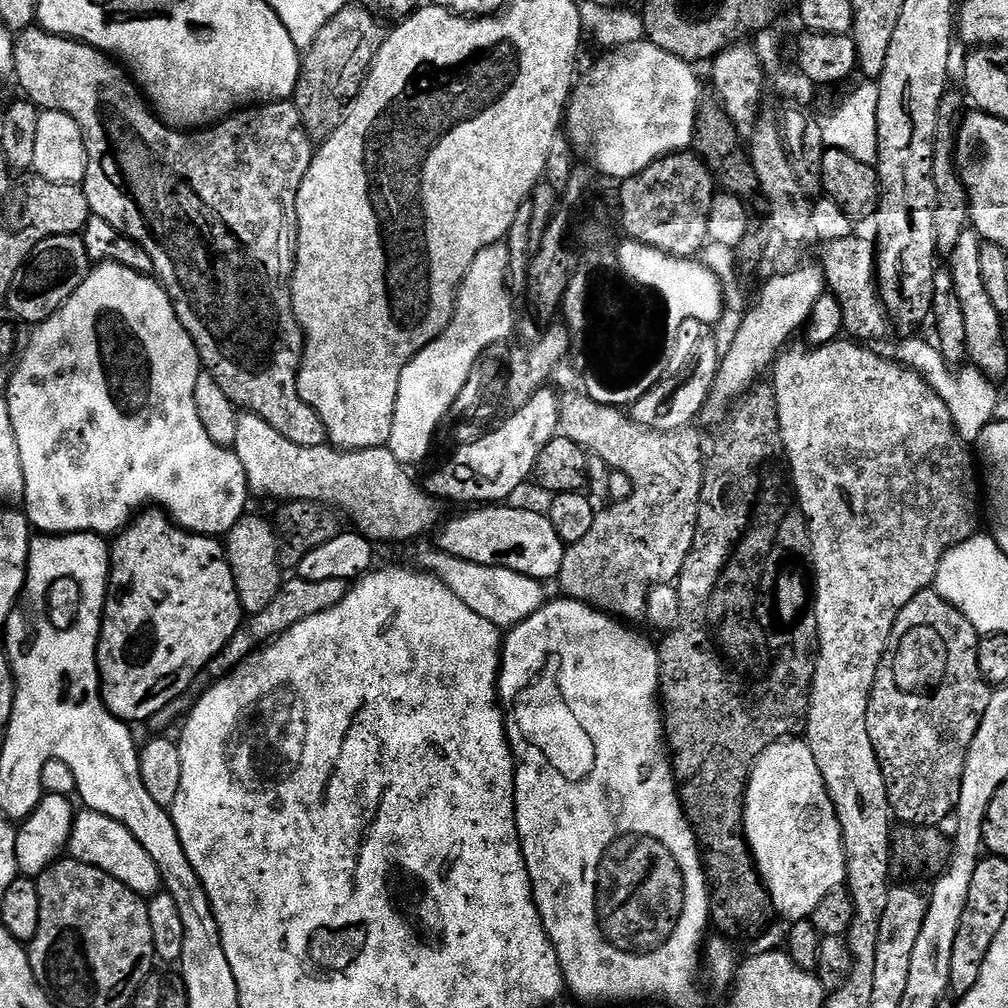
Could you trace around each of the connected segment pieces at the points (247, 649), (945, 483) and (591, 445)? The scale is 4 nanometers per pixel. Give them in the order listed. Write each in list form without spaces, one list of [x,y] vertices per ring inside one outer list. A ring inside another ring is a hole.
[[[299,578],[285,579],[281,583],[279,592],[271,597],[270,602],[265,603],[262,611],[249,615],[241,623],[234,638],[230,638],[227,646],[210,661],[207,671],[213,672],[216,678],[228,676],[233,670],[239,669],[249,656],[263,649],[265,644],[276,640],[283,632],[298,626],[298,622],[306,622],[306,618],[314,618],[314,614],[322,614],[322,610],[330,610],[338,606],[338,602],[346,598],[349,587],[349,581],[338,578],[330,578],[327,582],[310,582]]]
[[[837,338],[831,344],[803,347],[789,347],[777,355],[771,369],[773,372],[770,387],[776,393],[778,422],[784,443],[786,468],[790,473],[790,484],[800,509],[804,511],[808,533],[812,539],[814,615],[818,622],[818,651],[812,690],[819,690],[823,696],[828,696],[828,692],[832,692],[832,696],[842,698],[849,696],[848,708],[866,718],[874,678],[878,674],[878,666],[882,662],[884,652],[888,649],[888,639],[894,630],[898,614],[919,592],[927,592],[935,585],[938,566],[944,555],[956,544],[966,542],[977,535],[976,515],[979,512],[981,515],[982,512],[982,484],[978,479],[973,453],[969,445],[956,433],[946,402],[938,398],[936,391],[917,372],[905,368],[903,364],[897,364],[895,360],[882,358],[871,347],[848,338]]]
[[[584,390],[559,393],[559,435],[570,438],[589,453],[598,455],[611,471],[626,474],[632,483],[630,498],[613,503],[612,508],[597,511],[594,526],[582,542],[567,545],[562,558],[558,585],[565,597],[607,612],[624,622],[636,622],[648,610],[648,592],[655,584],[672,584],[679,577],[682,566],[694,546],[696,519],[700,509],[700,491],[704,485],[706,448],[700,445],[695,427],[679,428],[673,432],[659,432],[642,426],[623,407],[596,402]]]

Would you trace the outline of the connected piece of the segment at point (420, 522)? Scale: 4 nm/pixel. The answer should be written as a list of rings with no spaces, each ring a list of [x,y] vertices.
[[[245,411],[239,419],[234,451],[242,462],[242,470],[246,470],[248,487],[253,493],[261,492],[264,496],[273,496],[274,499],[280,500],[279,502],[313,500],[319,504],[327,504],[329,508],[339,510],[345,517],[348,515],[352,519],[351,527],[373,542],[416,540],[428,531],[431,533],[441,523],[441,501],[429,496],[417,481],[415,484],[408,477],[409,469],[400,464],[398,458],[394,458],[388,447],[359,448],[353,452],[346,452],[343,448],[333,448],[327,443],[318,446],[298,446],[291,444],[274,430],[269,422],[252,412]]]

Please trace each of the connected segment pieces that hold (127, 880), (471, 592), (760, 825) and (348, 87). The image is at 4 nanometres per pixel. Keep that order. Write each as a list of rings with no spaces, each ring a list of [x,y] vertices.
[[[84,811],[75,813],[66,849],[67,855],[78,862],[98,866],[98,870],[106,870],[106,874],[118,878],[118,882],[130,886],[130,890],[134,890],[139,896],[151,898],[159,893],[162,885],[158,866],[154,858],[146,854],[142,842],[138,842],[138,838],[134,838],[134,834],[130,834],[130,830],[122,826],[122,822],[110,818],[108,813]]]
[[[439,550],[432,552],[420,552],[416,560],[421,569],[437,576],[474,614],[482,614],[486,622],[496,625],[501,630],[512,628],[516,624],[521,624],[530,614],[534,614],[539,608],[544,607],[546,597],[544,597],[545,585],[539,580],[518,574],[514,570],[506,570],[498,566],[482,566],[474,562],[466,562],[454,558],[450,554]]]
[[[789,738],[774,742],[756,759],[744,795],[744,837],[748,839],[756,869],[768,889],[777,917],[790,921],[809,919],[814,910],[818,910],[818,902],[847,881],[844,838],[836,808],[830,802],[818,762],[814,762],[814,754],[803,739]]]
[[[352,4],[322,26],[300,62],[292,103],[303,116],[304,129],[313,143],[321,144],[341,125],[349,104],[355,100],[387,36],[387,29],[368,9]]]

